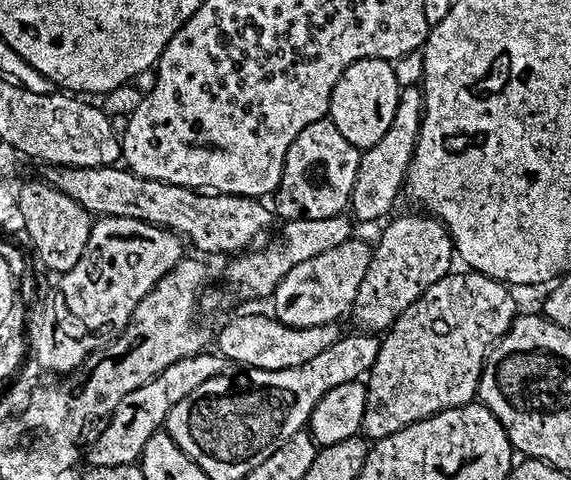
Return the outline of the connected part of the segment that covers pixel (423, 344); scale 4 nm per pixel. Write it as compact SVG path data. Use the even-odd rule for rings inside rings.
M472 270L450 271L448 276L439 278L439 282L435 282L430 286L414 304L407 306L407 310L403 310L399 314L399 318L393 323L393 327L384 333L381 345L379 346L379 354L375 358L373 367L367 373L367 410L363 410L363 422L361 423L361 432L364 433L370 441L376 442L387 438L391 434L395 434L399 430L403 430L407 425L414 424L420 420L425 420L428 416L433 416L437 412L443 410L451 410L458 408L464 404L474 403L477 396L477 387L481 381L481 371L485 365L485 357L489 355L489 349L504 336L506 330L513 325L515 317L518 315L519 309L513 301L513 296L508 287L500 280L492 280L489 276L484 276L482 272L474 272Z

